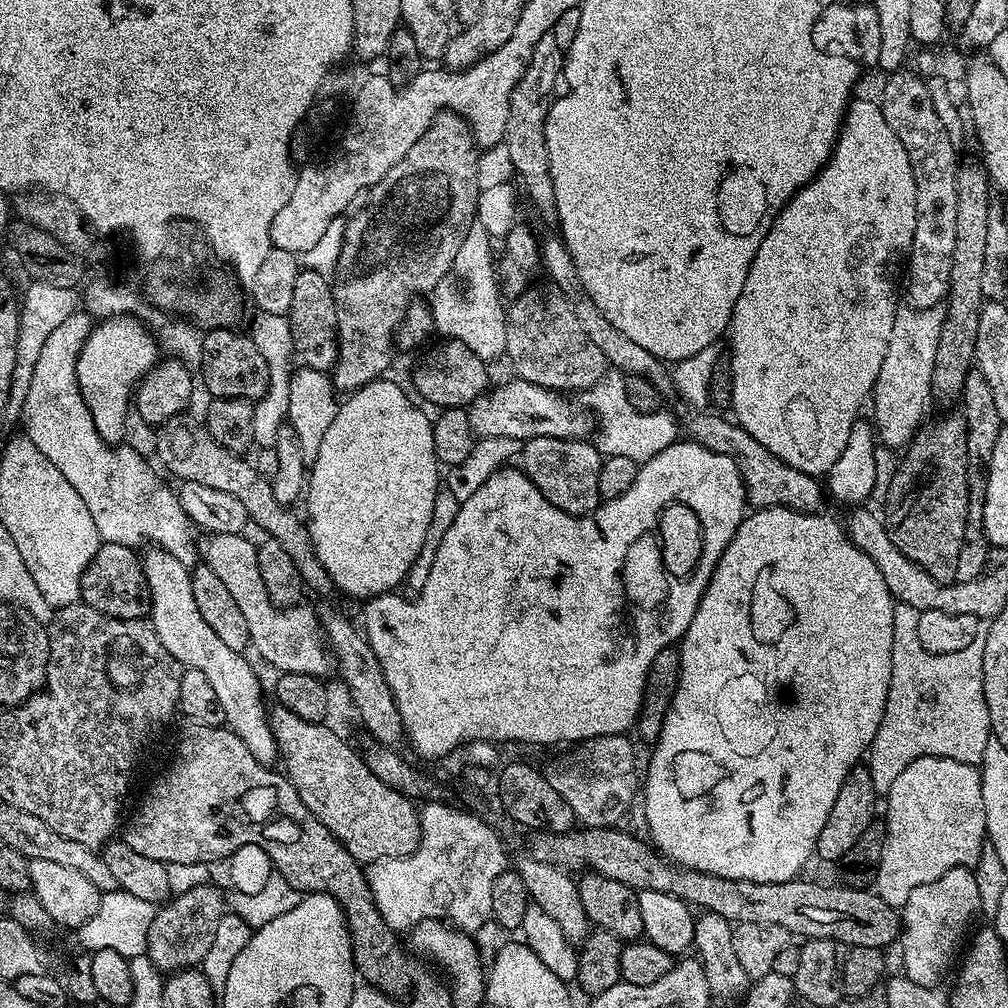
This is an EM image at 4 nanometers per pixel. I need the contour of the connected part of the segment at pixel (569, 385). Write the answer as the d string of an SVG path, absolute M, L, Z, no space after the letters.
M530 286L521 296L515 297L507 305L504 313L506 328L504 351L506 359L508 358L509 362L512 363L512 368L516 371L513 373L521 380L537 384L543 388L550 388L559 394L583 393L604 379L606 369L609 367L608 359L602 354L602 350L598 350L598 346L594 346L594 342L590 342L590 338L586 338L578 318L574 318L574 312L570 310L570 306L559 288L555 286L536 287Z

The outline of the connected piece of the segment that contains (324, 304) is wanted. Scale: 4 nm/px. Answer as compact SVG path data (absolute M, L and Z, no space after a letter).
M305 267L294 278L294 294L290 297L290 310L286 317L290 338L294 338L294 356L305 368L328 372L336 364L336 303L332 297L332 284L320 272Z

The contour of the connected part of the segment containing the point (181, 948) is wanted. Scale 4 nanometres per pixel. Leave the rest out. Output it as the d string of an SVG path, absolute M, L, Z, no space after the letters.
M209 882L194 886L180 895L173 895L163 906L157 907L156 916L150 923L148 948L146 955L154 967L161 973L180 972L183 968L200 966L206 958L206 952L213 945L217 933L218 920L226 912L226 900Z

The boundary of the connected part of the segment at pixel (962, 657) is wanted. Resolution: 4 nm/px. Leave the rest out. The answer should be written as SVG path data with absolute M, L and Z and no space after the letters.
M902 603L894 610L890 690L878 734L866 753L866 767L877 794L888 793L894 778L923 756L945 756L954 762L979 765L986 742L993 739L982 670L986 642L978 638L956 656L930 654L918 642L920 614L914 606Z

